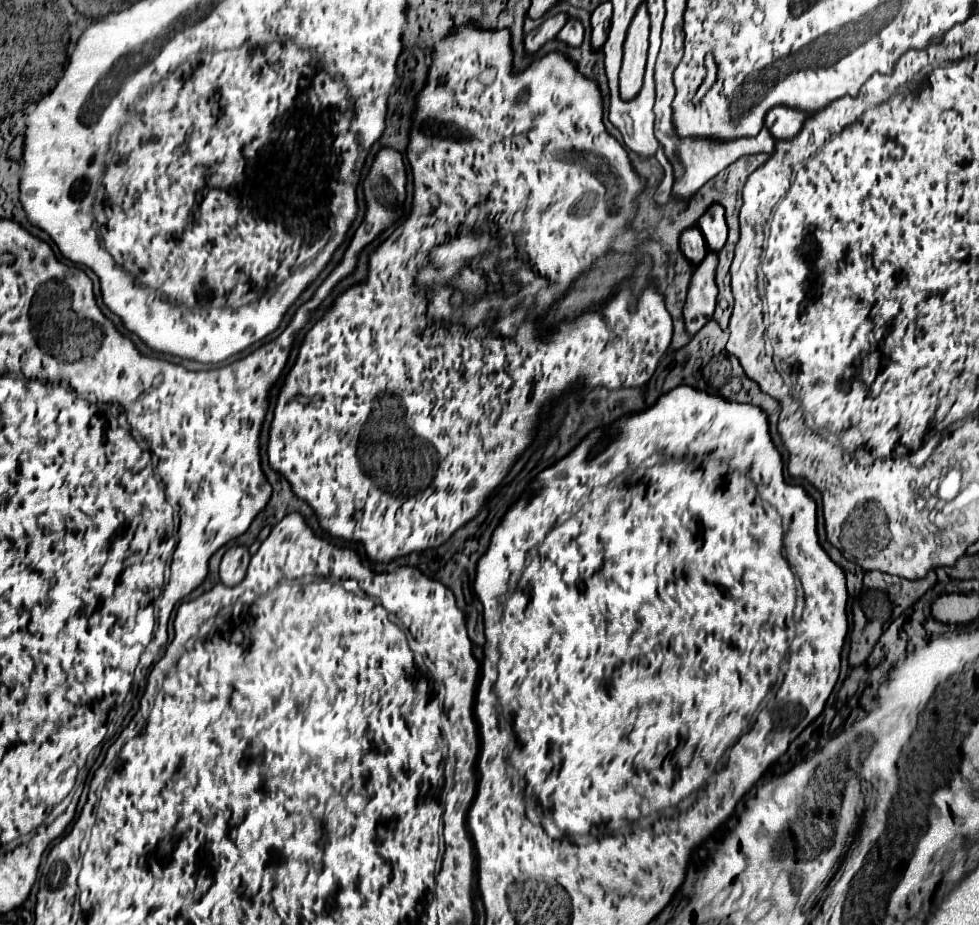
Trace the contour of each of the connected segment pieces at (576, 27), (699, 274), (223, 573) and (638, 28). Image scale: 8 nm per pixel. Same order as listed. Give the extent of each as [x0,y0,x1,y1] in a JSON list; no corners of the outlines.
[[557,20,583,48],[683,252,717,336],[219,546,251,586],[619,6,649,102]]

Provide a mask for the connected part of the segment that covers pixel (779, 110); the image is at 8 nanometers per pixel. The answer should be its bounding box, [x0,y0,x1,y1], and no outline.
[765,106,811,138]

